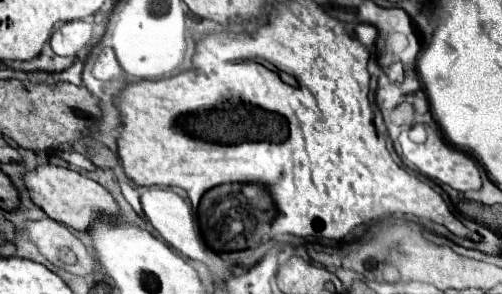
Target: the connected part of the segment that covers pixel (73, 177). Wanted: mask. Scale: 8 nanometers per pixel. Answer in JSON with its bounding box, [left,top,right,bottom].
[23,165,119,231]

